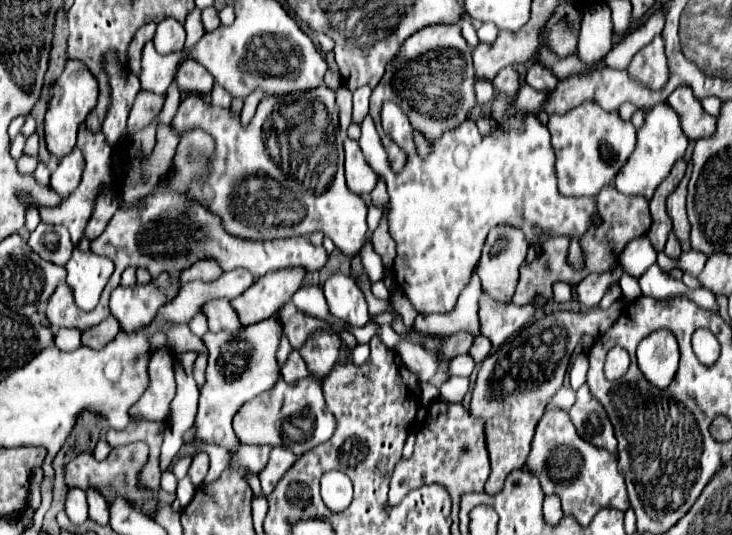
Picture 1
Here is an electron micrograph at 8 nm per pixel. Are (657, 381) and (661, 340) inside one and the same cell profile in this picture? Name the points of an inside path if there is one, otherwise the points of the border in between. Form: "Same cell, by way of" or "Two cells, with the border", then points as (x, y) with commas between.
Same cell, by way of (657, 354)

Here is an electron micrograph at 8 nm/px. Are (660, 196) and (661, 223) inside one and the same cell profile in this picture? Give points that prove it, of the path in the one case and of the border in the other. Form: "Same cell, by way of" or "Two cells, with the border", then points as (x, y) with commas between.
Same cell, by way of (660, 210)

